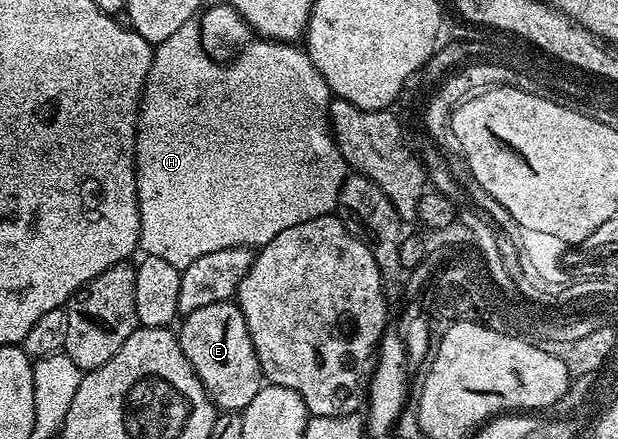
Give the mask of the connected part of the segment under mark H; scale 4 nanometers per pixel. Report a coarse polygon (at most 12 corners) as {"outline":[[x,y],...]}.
{"outline":[[192,20],[137,111],[140,249],[183,268],[333,214],[308,53]]}

